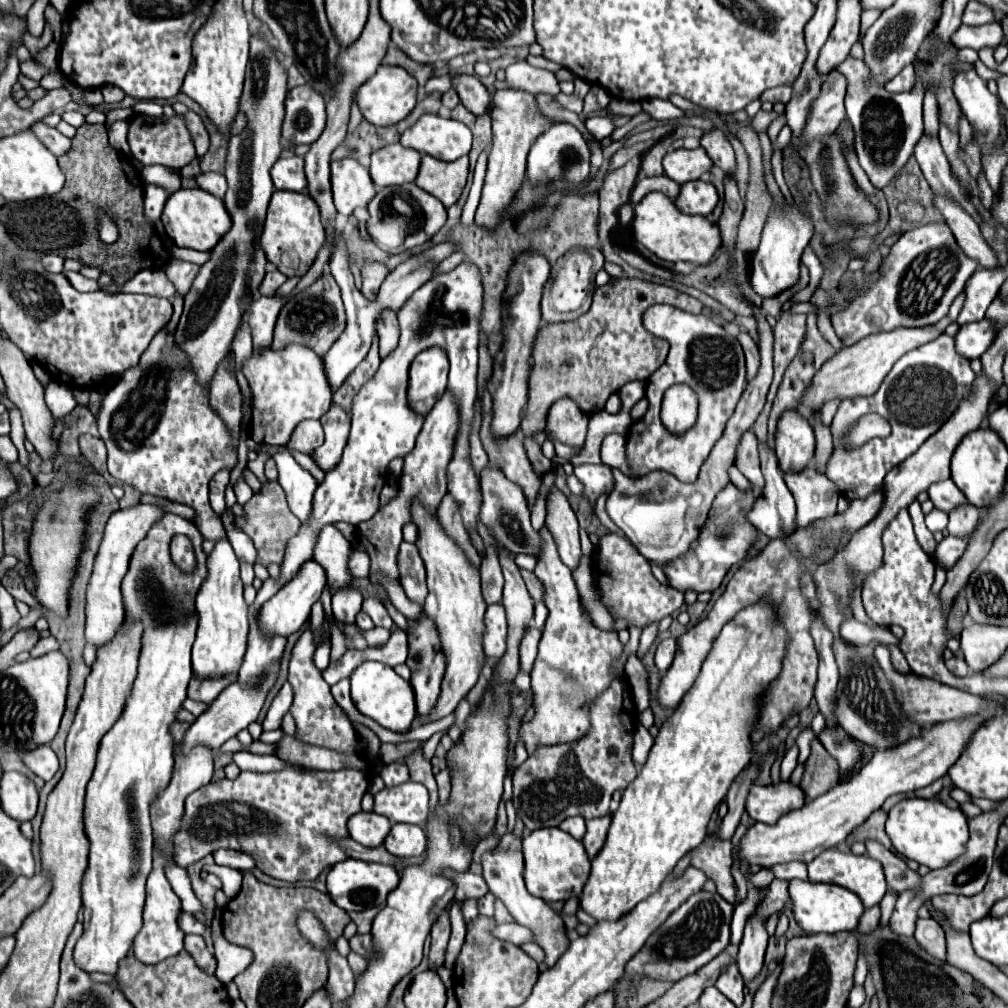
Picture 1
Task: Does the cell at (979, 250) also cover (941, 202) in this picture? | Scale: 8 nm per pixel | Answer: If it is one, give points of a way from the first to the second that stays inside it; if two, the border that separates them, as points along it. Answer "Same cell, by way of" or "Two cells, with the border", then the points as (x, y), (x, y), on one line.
Same cell, by way of (960, 224)

